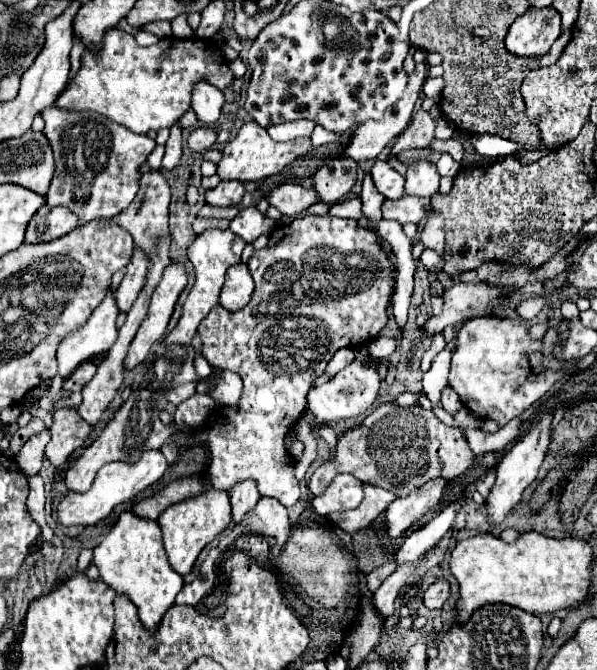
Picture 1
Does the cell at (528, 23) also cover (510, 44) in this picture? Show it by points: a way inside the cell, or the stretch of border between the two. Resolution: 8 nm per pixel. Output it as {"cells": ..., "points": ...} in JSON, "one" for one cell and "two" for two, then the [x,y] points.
{"cells":"one","points":[[516,44]]}

